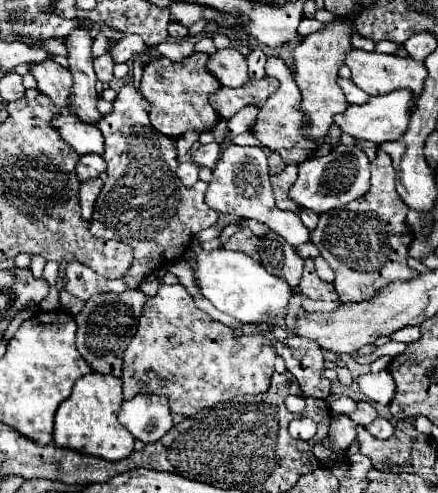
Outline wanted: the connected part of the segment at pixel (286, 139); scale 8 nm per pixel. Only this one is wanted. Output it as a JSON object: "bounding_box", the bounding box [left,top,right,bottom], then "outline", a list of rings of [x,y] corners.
{"bounding_box":[252,57,342,165],"outline":[[[270,57],[270,59],[266,61],[266,73],[268,73],[270,77],[276,77],[276,79],[280,81],[280,87],[278,87],[276,93],[272,93],[272,95],[268,97],[266,105],[264,105],[264,107],[260,109],[260,113],[258,113],[258,119],[256,119],[254,127],[252,127],[252,133],[256,135],[256,139],[258,139],[262,145],[266,145],[268,149],[278,151],[278,153],[282,155],[282,159],[284,159],[286,165],[290,165],[290,163],[298,165],[298,163],[306,161],[306,159],[310,157],[310,153],[312,153],[314,149],[318,149],[322,143],[332,143],[332,145],[336,147],[336,145],[338,145],[338,137],[340,137],[340,133],[342,133],[338,125],[332,125],[330,133],[328,133],[322,141],[308,141],[308,139],[304,139],[304,137],[300,135],[298,129],[300,129],[300,127],[304,125],[304,121],[306,121],[304,115],[300,113],[300,89],[298,89],[296,81],[294,81],[292,69],[284,63],[284,59],[280,59],[280,57]]]}

